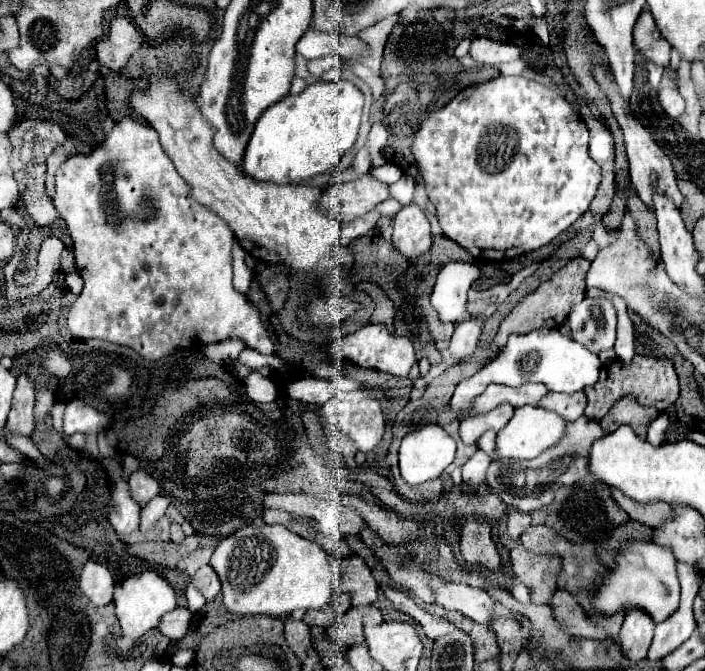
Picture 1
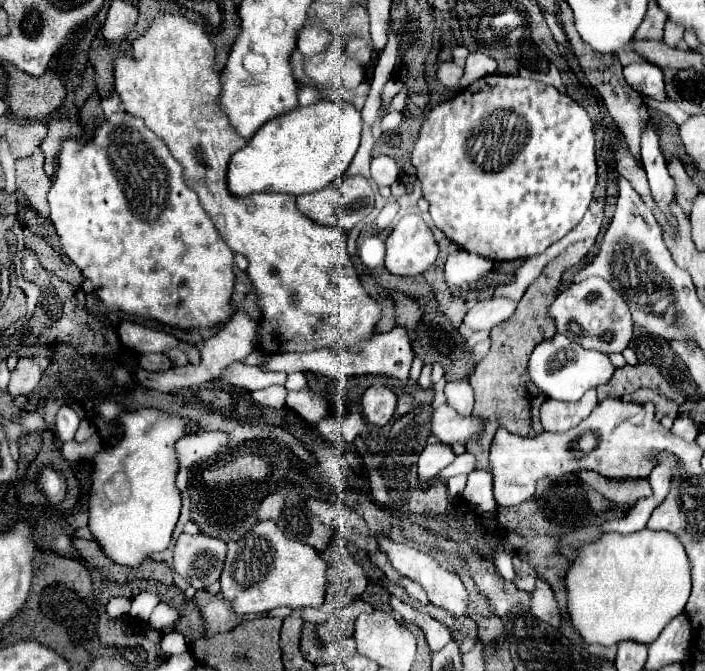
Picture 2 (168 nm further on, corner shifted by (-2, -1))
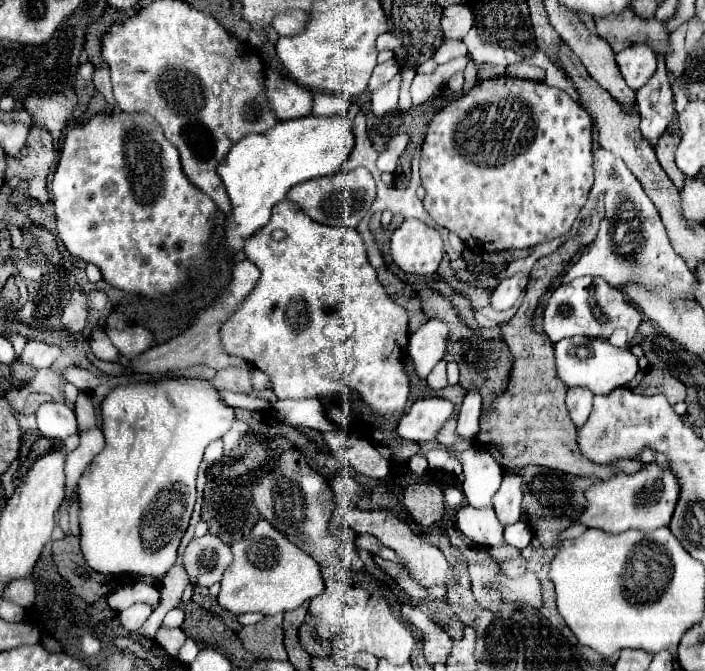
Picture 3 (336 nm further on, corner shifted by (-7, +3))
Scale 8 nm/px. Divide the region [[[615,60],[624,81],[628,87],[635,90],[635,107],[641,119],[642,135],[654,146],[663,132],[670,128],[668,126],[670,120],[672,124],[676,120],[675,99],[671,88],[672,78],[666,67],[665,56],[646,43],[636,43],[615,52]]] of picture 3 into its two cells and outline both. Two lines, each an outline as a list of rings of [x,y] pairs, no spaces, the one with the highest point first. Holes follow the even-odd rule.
[[[646,43],[631,44],[615,52],[617,68],[632,90],[640,90],[656,72],[656,52]]]
[[[656,52],[656,61],[656,72],[640,90],[635,91],[635,107],[641,119],[642,135],[653,146],[663,132],[670,128],[670,120],[672,124],[676,120],[672,78],[663,53]]]

